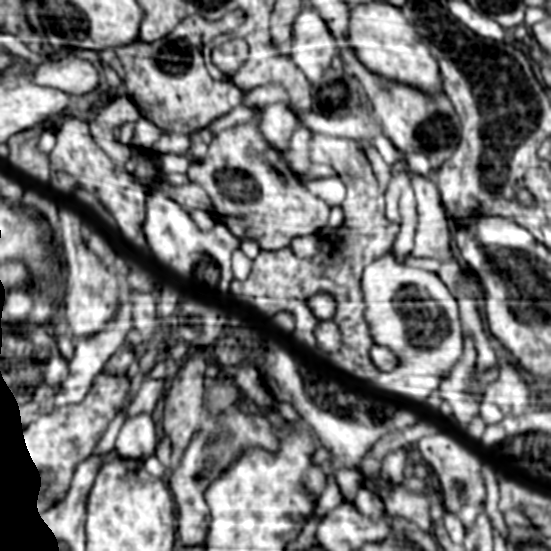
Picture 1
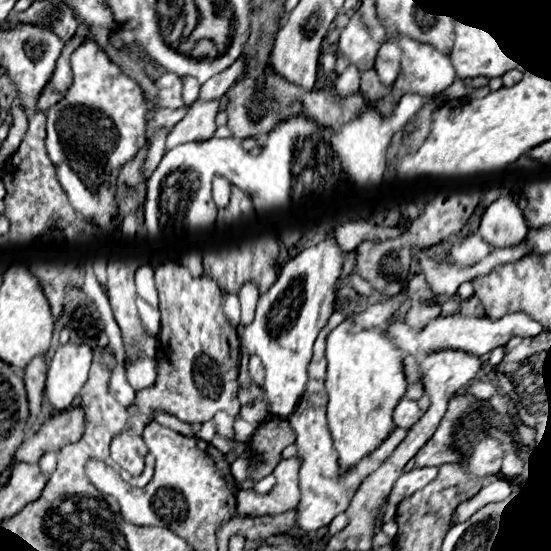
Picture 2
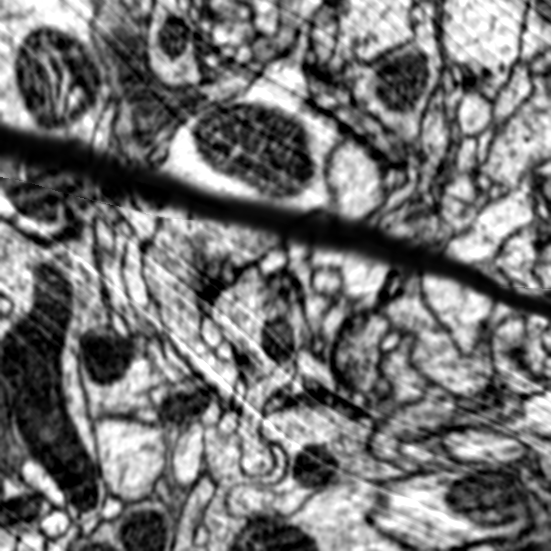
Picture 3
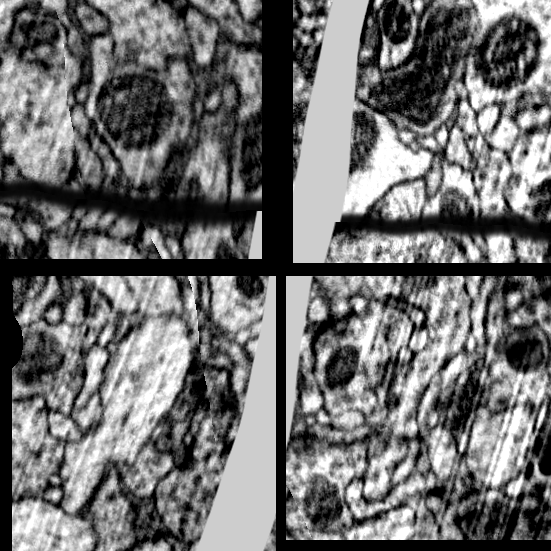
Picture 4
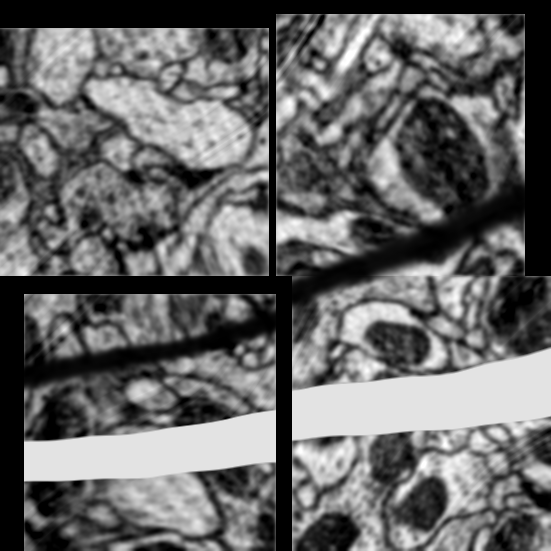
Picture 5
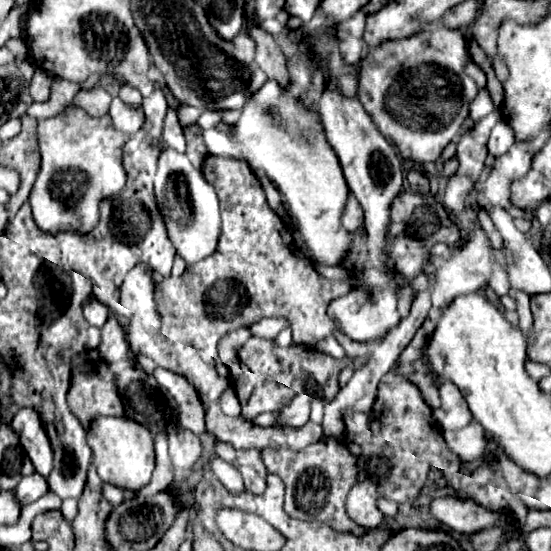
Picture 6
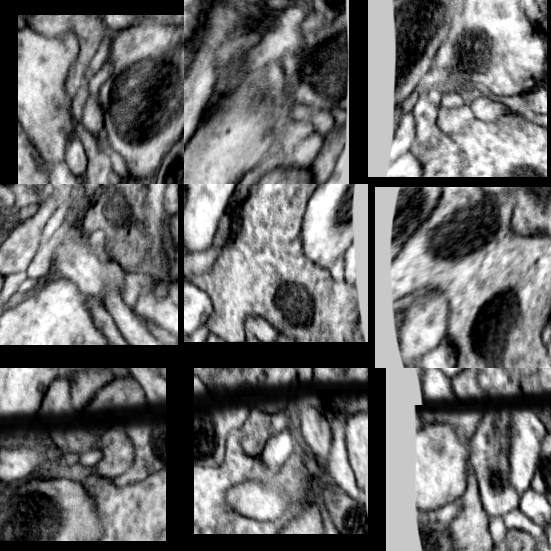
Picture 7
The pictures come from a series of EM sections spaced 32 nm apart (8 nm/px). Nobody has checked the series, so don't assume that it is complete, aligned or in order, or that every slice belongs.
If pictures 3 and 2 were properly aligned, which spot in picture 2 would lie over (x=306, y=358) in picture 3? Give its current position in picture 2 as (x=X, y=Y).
(x=226, y=418)

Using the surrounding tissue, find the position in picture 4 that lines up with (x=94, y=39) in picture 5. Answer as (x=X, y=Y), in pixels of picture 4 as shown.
(x=20, y=499)

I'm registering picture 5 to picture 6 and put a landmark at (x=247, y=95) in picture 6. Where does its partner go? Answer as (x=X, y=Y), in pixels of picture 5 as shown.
(x=454, y=275)

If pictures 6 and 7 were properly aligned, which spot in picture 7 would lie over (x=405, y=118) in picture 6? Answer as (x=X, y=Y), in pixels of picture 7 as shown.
(x=159, y=121)

